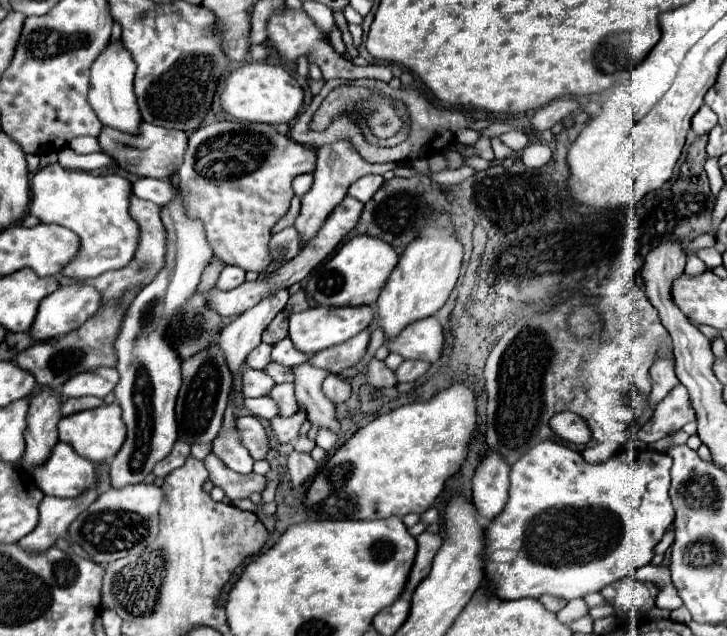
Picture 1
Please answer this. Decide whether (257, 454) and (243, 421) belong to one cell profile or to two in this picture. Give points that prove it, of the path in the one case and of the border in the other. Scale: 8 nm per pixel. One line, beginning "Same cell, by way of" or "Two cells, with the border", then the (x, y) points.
Same cell, by way of (257, 430)

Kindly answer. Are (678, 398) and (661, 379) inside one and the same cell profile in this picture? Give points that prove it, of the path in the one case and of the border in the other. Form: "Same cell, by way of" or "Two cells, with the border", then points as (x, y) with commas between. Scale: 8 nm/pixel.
Two cells, with the border (654, 410), (656, 409), (656, 406), (658, 406), (658, 404), (671, 392), (671, 389), (674, 389), (679, 383)

